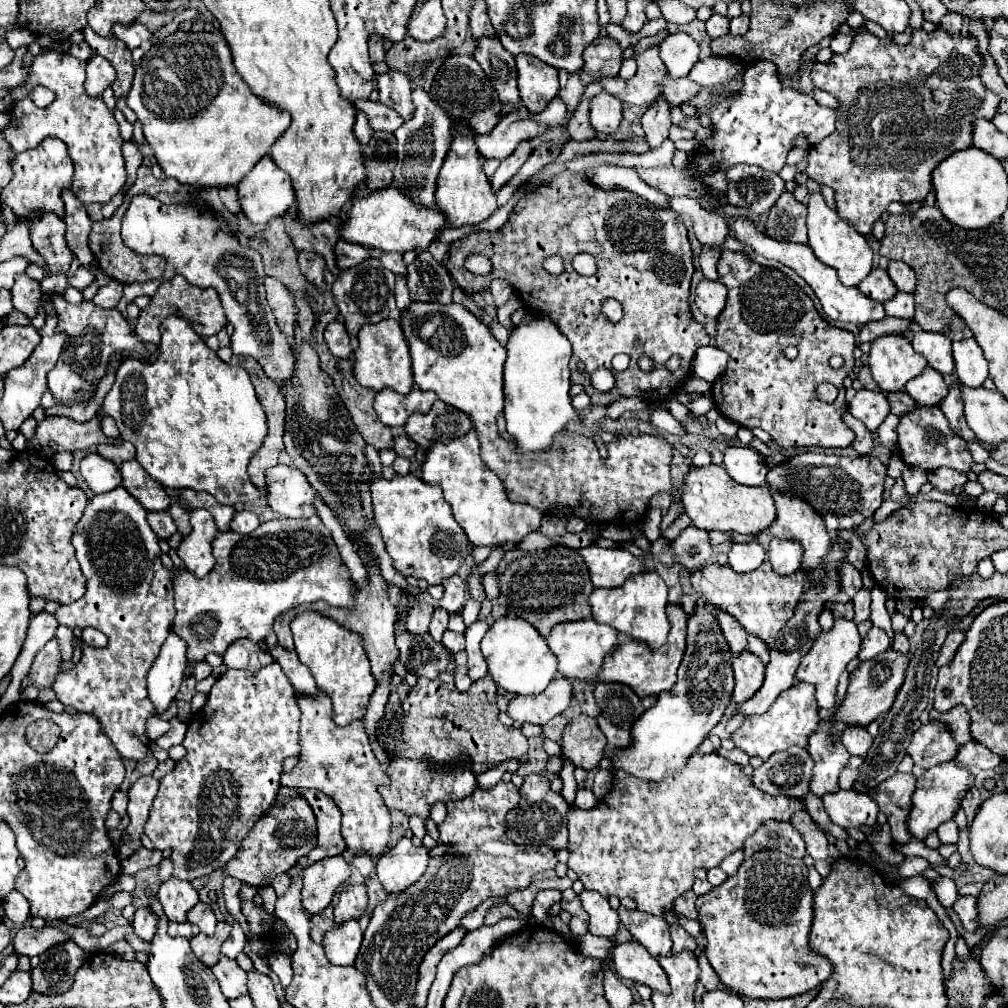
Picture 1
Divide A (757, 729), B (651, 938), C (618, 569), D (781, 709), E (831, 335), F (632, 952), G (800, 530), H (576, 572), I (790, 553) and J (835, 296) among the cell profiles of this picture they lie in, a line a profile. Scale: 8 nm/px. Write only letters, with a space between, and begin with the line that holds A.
A D
B
C
E
F
G
H
I
J

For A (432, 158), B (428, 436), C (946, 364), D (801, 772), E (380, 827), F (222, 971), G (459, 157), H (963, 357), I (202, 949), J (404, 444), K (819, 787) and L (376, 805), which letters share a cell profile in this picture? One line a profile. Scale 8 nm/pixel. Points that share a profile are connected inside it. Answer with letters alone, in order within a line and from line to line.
A
B
C
D
E L
F
G
H
I
J
K

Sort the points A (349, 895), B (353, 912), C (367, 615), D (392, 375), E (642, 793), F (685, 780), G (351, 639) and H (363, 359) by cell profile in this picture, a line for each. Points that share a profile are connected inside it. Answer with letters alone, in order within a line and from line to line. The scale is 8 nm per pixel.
A B
C
D H
E F
G

